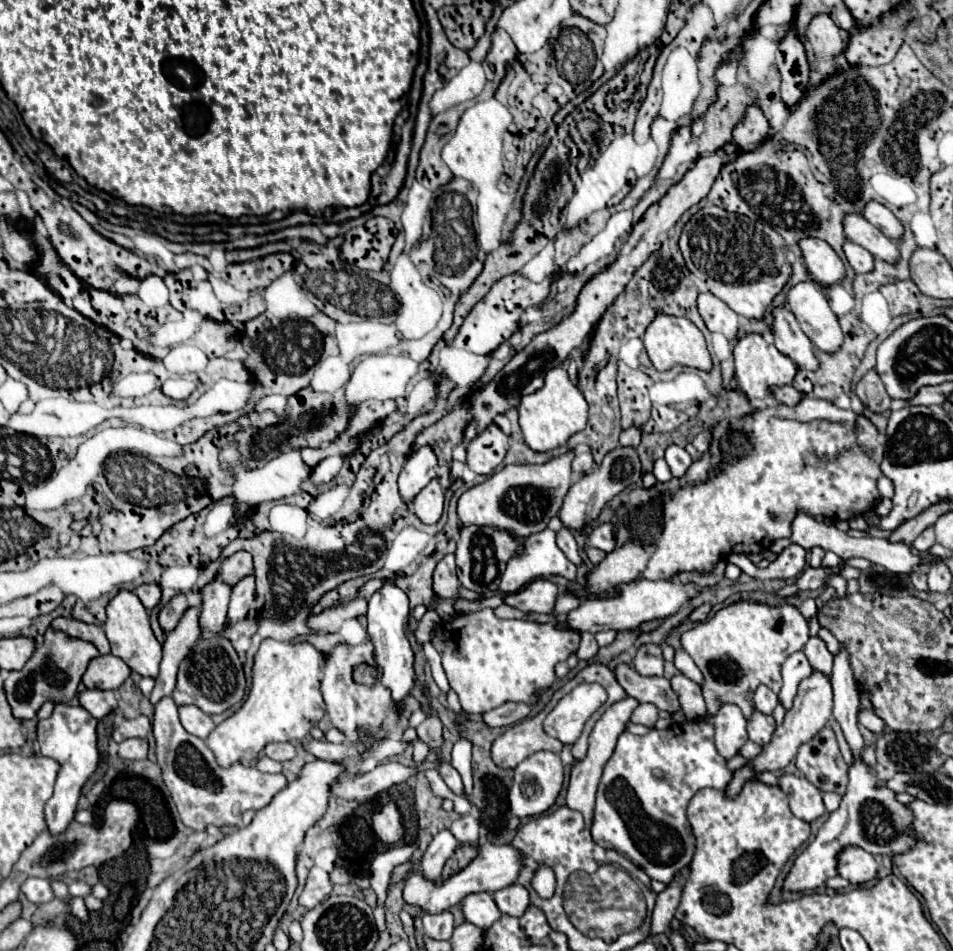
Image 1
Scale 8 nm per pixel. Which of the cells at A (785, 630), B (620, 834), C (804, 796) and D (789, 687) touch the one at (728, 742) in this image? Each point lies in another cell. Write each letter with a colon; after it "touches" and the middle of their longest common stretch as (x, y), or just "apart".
A: touches (734, 705)
B: touches (714, 740)
C: apart
D: apart

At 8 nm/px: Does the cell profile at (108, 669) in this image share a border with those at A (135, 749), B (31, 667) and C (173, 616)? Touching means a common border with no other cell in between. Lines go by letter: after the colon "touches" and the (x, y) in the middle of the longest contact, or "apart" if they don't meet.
A: apart
B: touches (86, 667)
C: apart

